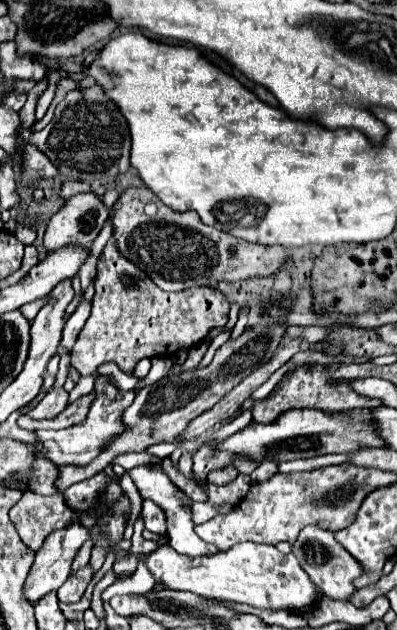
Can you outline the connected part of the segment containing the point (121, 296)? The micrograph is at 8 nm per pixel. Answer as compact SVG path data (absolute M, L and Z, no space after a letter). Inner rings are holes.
M114 238L106 242L104 252L96 262L96 268L98 274L94 280L96 294L92 302L92 314L80 330L78 340L72 348L74 368L78 368L80 362L80 368L84 370L78 372L82 376L92 374L98 364L106 362L114 362L122 372L130 372L138 360L158 354L166 356L172 352L172 346L192 348L202 342L212 328L222 328L228 322L230 302L216 286L188 288L178 294L164 292L150 278L146 278L146 274L142 274L128 258L122 258L122 254L118 254ZM124 274L130 274L138 280L136 288L128 288L122 282ZM130 298L136 298L136 302L132 302Z

